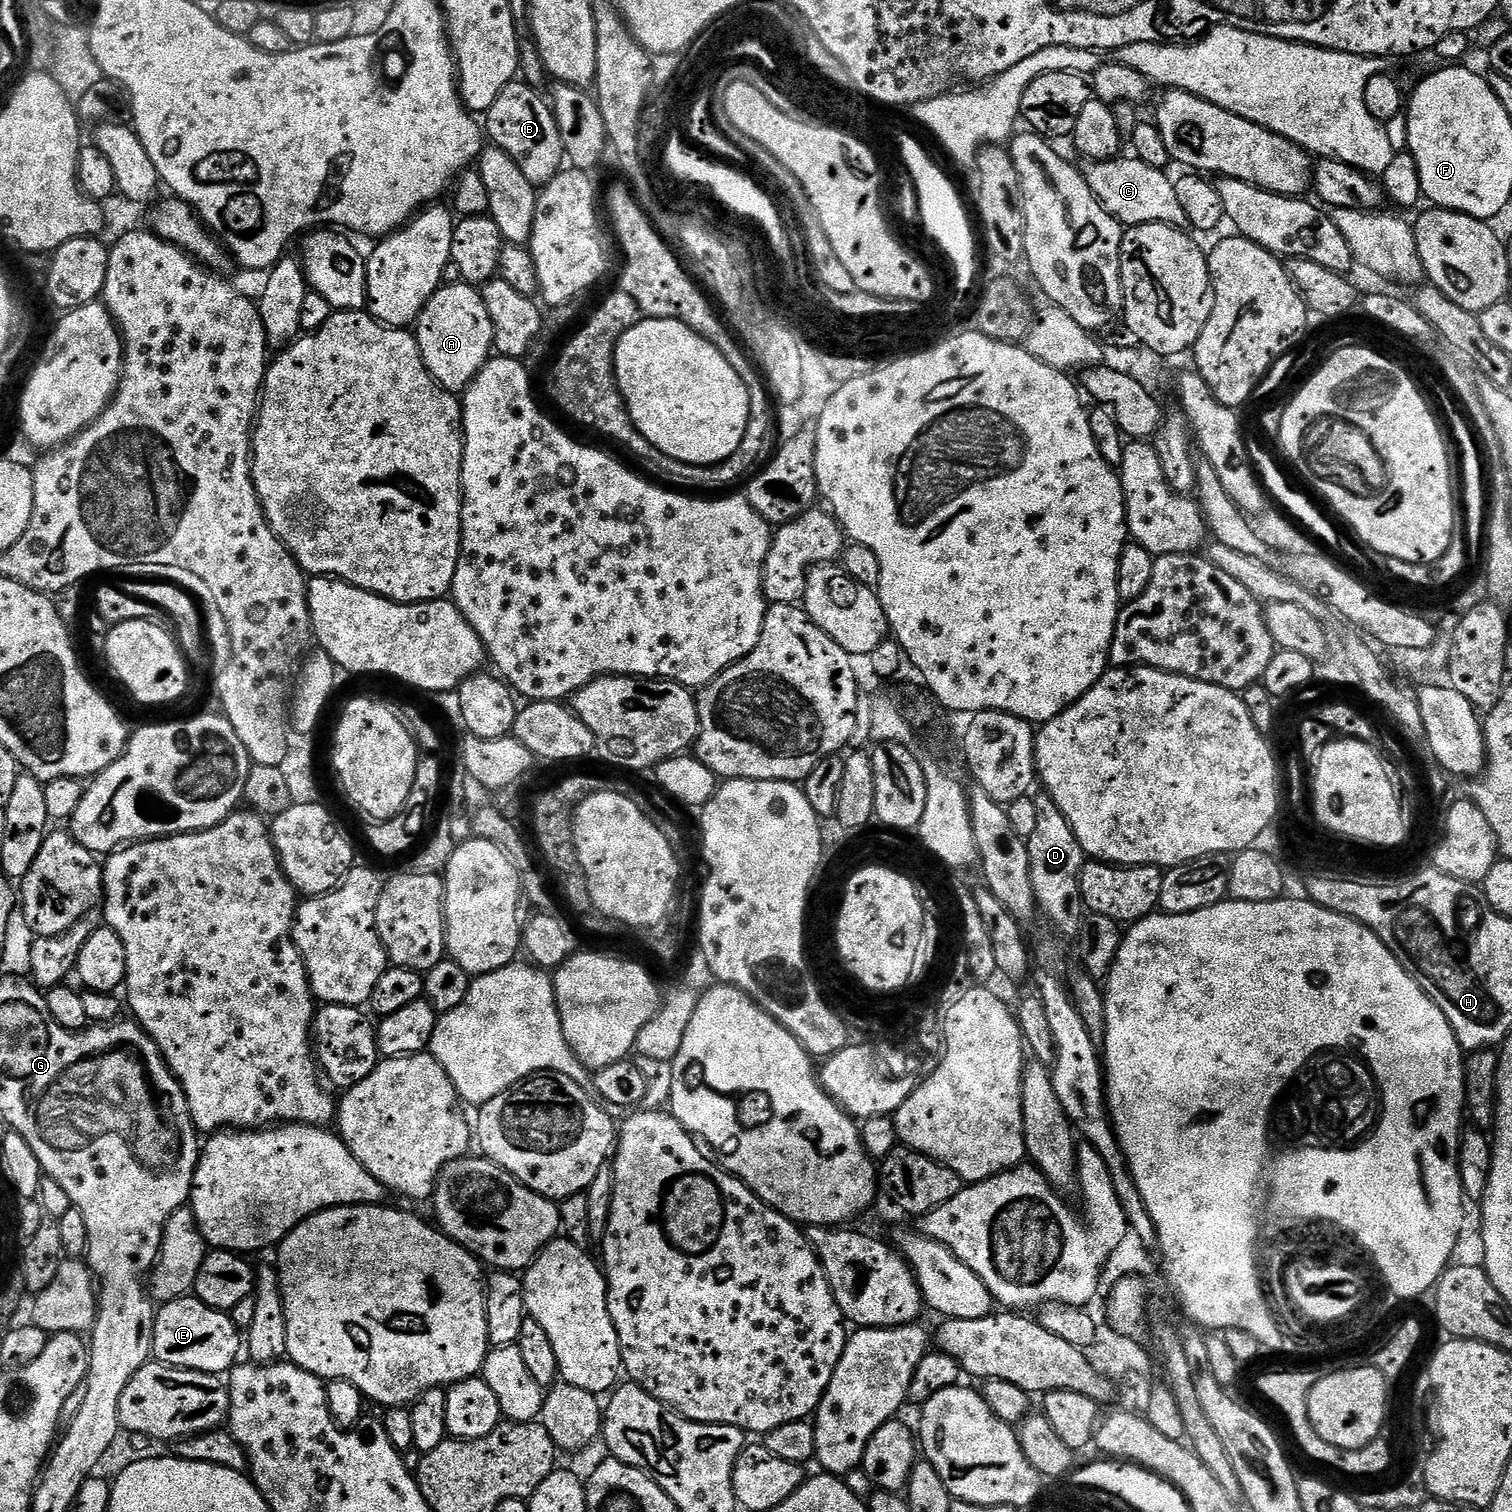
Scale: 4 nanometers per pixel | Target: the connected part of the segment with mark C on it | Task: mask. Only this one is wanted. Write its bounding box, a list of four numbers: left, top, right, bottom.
[1082,158,1188,230]

